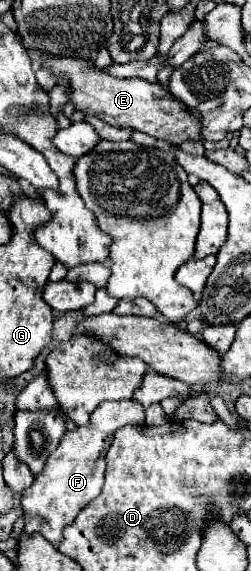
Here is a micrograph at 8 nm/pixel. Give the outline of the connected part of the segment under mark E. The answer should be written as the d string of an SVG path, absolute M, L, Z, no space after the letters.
M41 55L45 67L51 67L55 71L55 77L61 73L69 75L71 81L71 103L81 109L85 115L95 115L101 121L115 125L115 127L127 127L133 131L147 133L155 139L161 139L169 145L181 145L183 141L201 141L201 119L191 115L187 107L175 99L169 91L161 87L159 83L149 83L145 79L117 79L111 77L99 69L95 69L89 61L77 59L77 57L49 57Z

